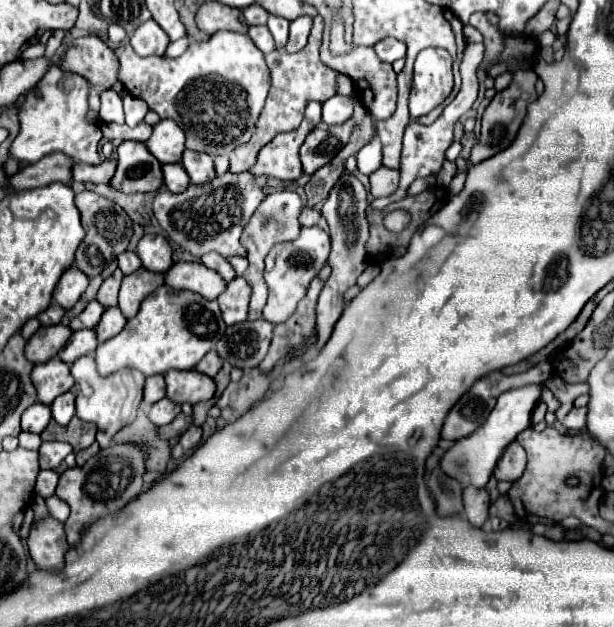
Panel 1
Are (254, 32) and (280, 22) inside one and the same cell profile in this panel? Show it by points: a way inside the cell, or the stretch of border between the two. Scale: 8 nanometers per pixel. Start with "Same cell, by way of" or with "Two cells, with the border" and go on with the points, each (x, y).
Two cells, with the border (267, 25), (268, 29), (270, 30), (270, 33), (272, 34), (272, 37), (274, 37), (276, 49)

